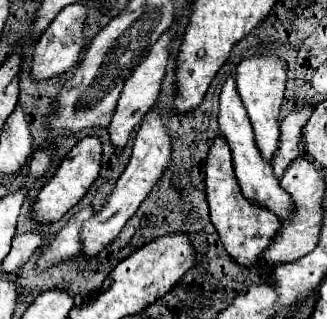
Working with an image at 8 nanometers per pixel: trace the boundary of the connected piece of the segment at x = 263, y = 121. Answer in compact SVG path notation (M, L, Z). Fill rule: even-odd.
M252 55L242 59L236 67L236 87L248 111L248 117L252 121L258 149L266 159L272 159L278 147L278 135L280 135L278 113L280 113L280 103L284 99L284 87L286 87L286 61L280 55Z

